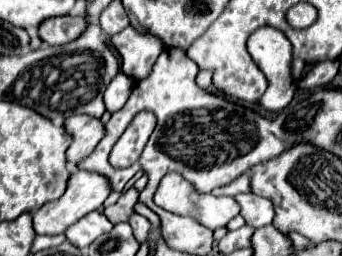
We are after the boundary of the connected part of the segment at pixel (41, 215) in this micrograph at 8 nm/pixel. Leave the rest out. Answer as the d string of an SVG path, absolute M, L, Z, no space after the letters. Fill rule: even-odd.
M76 170L70 176L68 190L64 192L64 196L58 202L48 202L48 206L42 206L40 210L34 212L34 230L36 230L36 234L48 234L48 236L64 234L64 230L68 226L72 226L76 220L80 220L88 212L98 210L104 204L104 200L110 196L110 192L112 192L112 188L110 188L108 180L102 174L88 172L88 170Z

